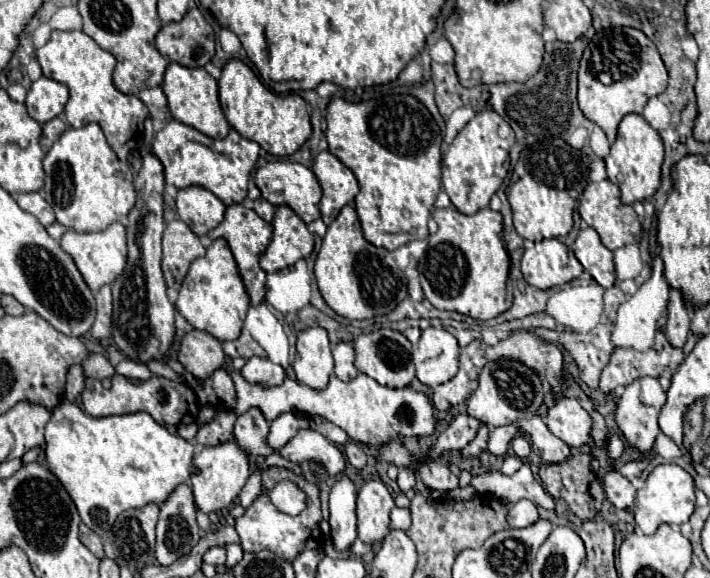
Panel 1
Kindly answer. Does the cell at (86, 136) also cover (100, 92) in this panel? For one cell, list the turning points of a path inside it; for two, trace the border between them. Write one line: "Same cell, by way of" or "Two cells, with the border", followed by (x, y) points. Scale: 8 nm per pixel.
Two cells, with the border (70, 127), (81, 128), (89, 123), (97, 123), (103, 130), (109, 147), (113, 149), (117, 157), (121, 161), (129, 161)

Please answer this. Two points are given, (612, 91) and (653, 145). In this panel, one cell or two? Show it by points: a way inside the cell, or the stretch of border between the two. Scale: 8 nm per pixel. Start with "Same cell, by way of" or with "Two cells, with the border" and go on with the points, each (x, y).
Two cells, with the border (610, 144), (613, 144), (615, 142), (619, 123), (623, 120), (623, 117), (625, 117), (625, 115), (629, 115), (629, 113), (642, 114)

